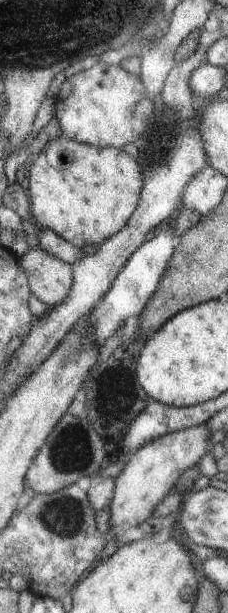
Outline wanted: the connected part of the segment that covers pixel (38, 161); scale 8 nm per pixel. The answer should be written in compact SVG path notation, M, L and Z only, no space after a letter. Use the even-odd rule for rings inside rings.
M60 136L48 141L34 156L25 188L33 222L82 248L96 243L101 245L126 225L138 205L142 184L139 163L124 150L112 146L101 148Z

